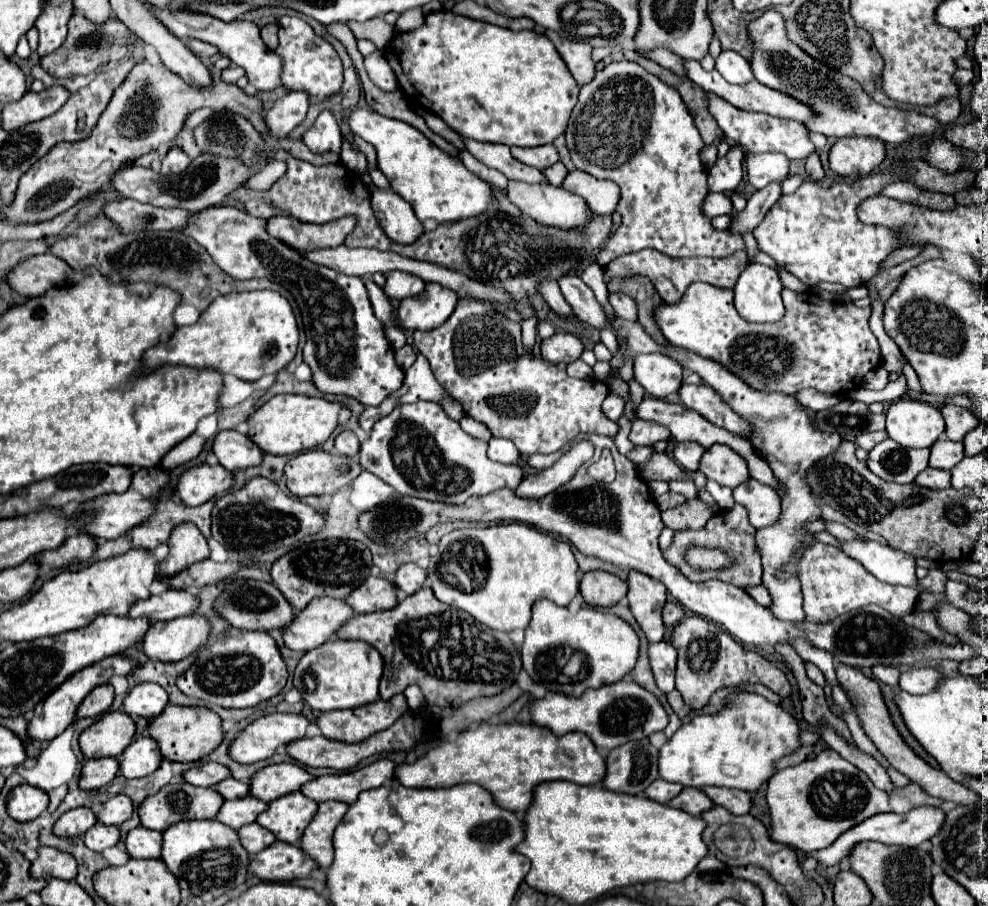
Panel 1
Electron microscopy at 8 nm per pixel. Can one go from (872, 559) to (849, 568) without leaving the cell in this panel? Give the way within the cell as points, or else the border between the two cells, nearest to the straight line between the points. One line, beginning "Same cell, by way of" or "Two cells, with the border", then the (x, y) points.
Two cells, with the border (841, 549), (848, 556), (863, 564), (868, 572), (871, 572), (882, 582), (904, 585), (905, 587), (919, 586)

